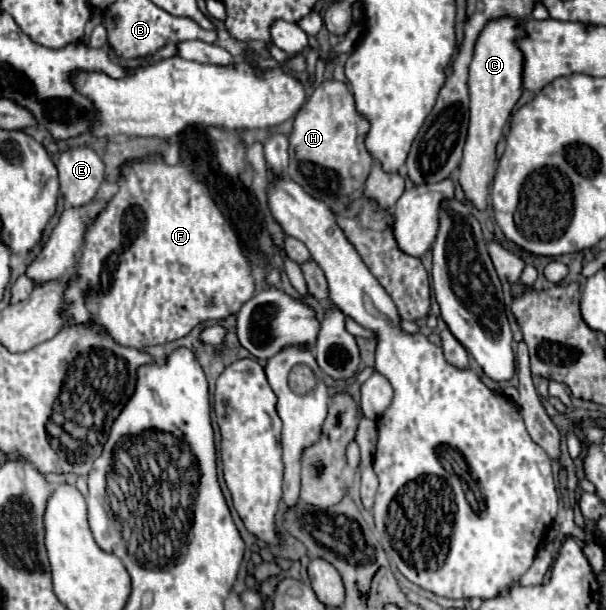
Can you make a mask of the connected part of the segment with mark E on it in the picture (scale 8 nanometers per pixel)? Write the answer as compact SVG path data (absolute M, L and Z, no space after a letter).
M73 148L57 162L61 194L71 206L91 202L105 180L105 164L91 148Z

